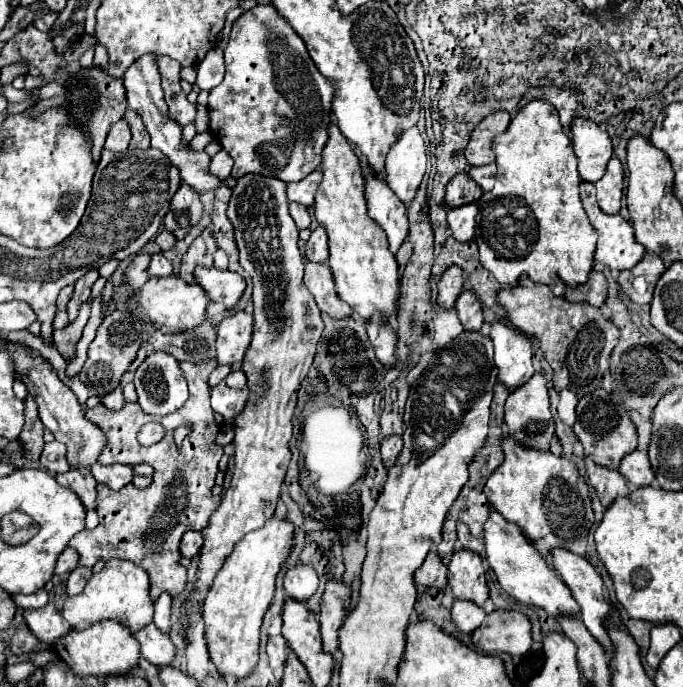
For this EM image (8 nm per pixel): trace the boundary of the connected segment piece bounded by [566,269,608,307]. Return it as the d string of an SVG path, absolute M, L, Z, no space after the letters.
M592 269L590 271L590 281L586 281L586 285L576 285L566 289L566 299L568 301L586 301L594 307L600 307L606 299L606 291L608 291L608 283L604 273Z

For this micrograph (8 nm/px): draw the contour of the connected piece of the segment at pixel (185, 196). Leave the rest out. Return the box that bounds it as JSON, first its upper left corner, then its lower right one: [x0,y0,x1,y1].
[164,183,202,241]

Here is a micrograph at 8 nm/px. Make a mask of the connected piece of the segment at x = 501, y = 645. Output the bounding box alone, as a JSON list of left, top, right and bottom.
[472,609,532,655]

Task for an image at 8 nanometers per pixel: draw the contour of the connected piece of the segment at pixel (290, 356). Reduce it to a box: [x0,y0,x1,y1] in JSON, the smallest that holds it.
[182,173,324,627]

